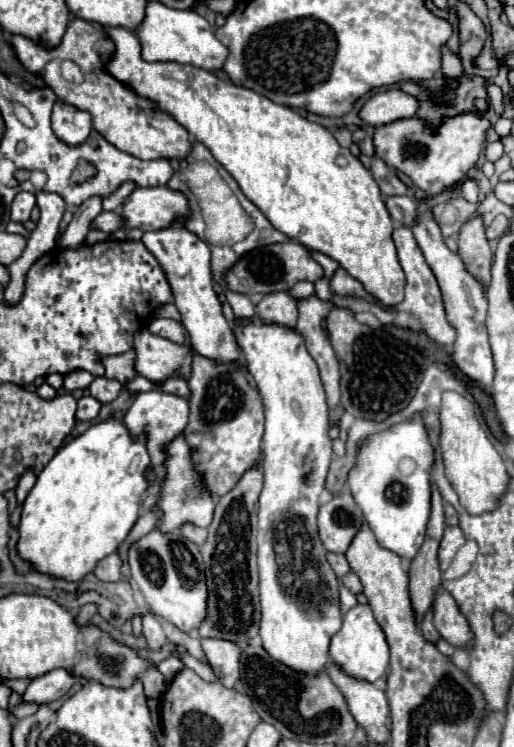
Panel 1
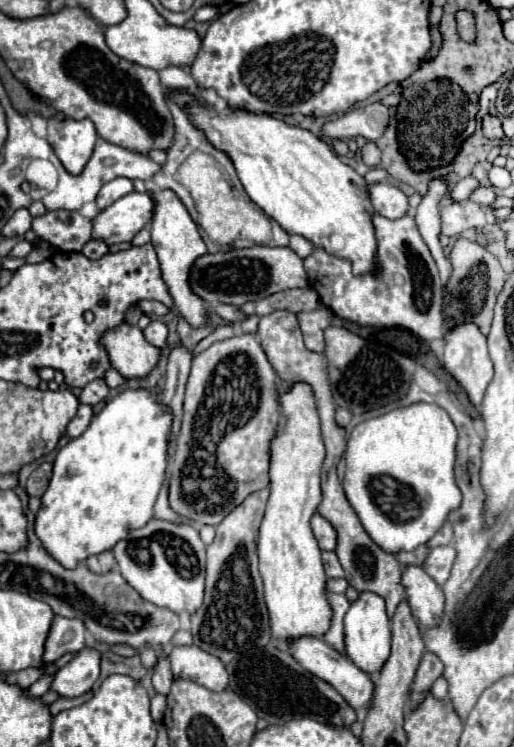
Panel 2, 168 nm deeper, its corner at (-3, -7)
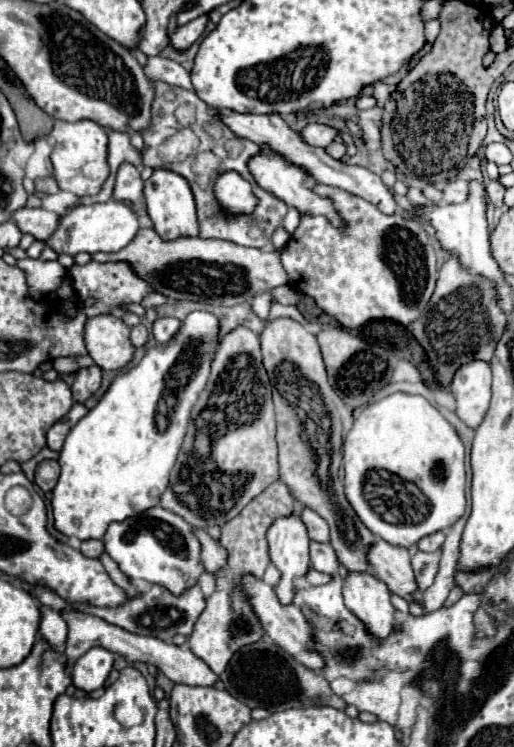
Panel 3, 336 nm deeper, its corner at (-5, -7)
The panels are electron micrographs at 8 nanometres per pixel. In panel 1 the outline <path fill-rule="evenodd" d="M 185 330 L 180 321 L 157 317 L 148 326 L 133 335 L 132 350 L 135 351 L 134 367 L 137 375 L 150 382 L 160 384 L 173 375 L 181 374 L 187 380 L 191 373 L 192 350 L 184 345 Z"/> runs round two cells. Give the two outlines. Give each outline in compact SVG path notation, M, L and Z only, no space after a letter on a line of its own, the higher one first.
M157 317L148 324L148 329L153 335L158 335L173 343L184 344L185 330L180 321L174 319Z
M148 326L133 335L134 367L137 375L160 384L173 375L181 374L187 380L191 373L192 350L153 335Z

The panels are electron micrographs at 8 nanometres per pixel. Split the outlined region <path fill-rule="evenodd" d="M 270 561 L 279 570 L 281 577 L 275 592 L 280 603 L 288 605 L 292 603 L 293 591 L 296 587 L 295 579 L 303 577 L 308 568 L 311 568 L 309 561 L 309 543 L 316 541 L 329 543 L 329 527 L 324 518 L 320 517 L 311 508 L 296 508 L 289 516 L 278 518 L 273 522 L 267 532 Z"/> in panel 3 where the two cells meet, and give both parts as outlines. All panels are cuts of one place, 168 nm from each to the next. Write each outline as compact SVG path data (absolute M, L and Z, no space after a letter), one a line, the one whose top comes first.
M304 507L300 508L300 516L302 522L304 522L304 526L306 526L310 541L320 543L330 542L329 527L324 518L320 517L311 508Z
M296 508L289 516L275 520L267 532L267 540L271 564L273 564L273 566L279 570L279 574L281 574L280 582L277 584L275 592L278 595L278 599L280 599L280 603L284 605L291 604L293 591L296 587L295 579L297 577L303 577L308 568L311 568L309 561L309 543L311 541L306 526L304 526L304 522L302 522L300 508Z

